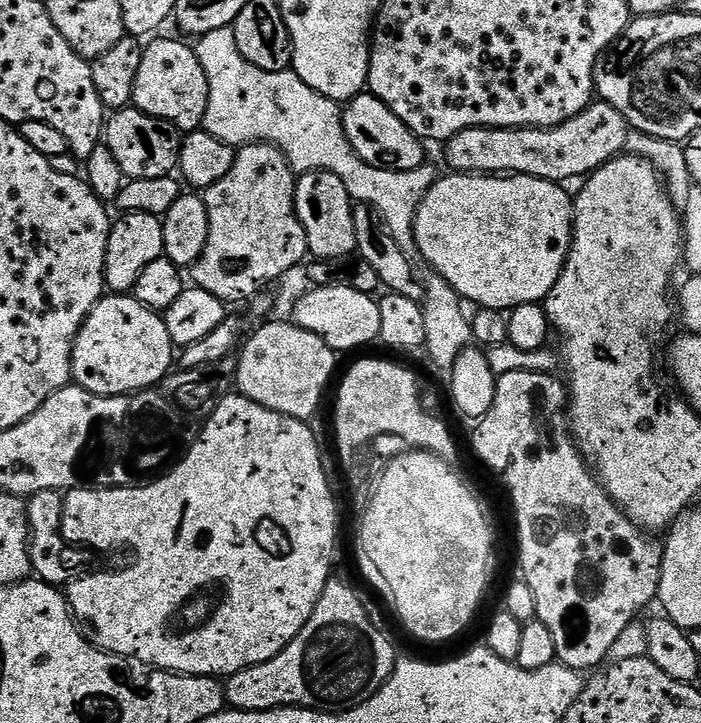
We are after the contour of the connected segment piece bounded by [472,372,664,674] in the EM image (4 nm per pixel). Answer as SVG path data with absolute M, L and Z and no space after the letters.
M511 372L505 376L496 377L496 389L494 390L494 402L488 413L475 425L476 433L472 436L472 448L476 456L492 472L500 475L502 483L508 487L508 496L512 499L512 508L516 511L516 540L520 543L520 568L522 578L530 586L534 594L534 606L536 607L536 619L542 622L550 630L554 638L554 650L556 659L574 671L584 674L587 668L596 670L611 657L614 642L622 635L622 630L630 626L639 616L643 608L648 608L660 594L660 567L664 557L664 549L659 543L651 540L649 533L642 530L629 518L619 506L608 497L608 491L600 483L595 471L590 467L589 461L580 453L572 439L569 429L561 421L566 416L568 393L565 385L556 381L555 375L547 372Z

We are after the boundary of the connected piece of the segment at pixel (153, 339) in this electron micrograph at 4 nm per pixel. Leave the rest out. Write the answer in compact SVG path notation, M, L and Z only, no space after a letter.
M108 294L93 306L92 312L80 327L72 347L72 380L87 392L99 396L126 396L143 392L159 385L169 375L174 364L174 345L170 330L166 330L163 315L152 308L142 306L131 294Z

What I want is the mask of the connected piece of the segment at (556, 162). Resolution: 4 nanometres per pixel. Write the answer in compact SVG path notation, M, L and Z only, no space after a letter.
M593 102L582 114L553 128L467 128L451 136L443 148L452 167L449 169L456 174L511 174L553 182L579 181L621 155L628 145L629 131L623 114L614 106Z

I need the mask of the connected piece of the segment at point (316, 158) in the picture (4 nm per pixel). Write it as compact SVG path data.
M232 27L210 30L210 34L195 41L194 47L198 62L202 62L202 70L206 70L208 83L203 131L233 146L253 142L273 144L297 174L334 174L341 180L342 186L346 186L353 201L368 204L379 214L403 252L416 252L416 211L424 195L438 179L438 171L432 162L426 162L414 170L382 170L362 162L354 146L350 146L350 138L346 138L341 105L306 86L296 72L258 70L258 66L246 62L246 58L242 58L242 50L238 50Z

